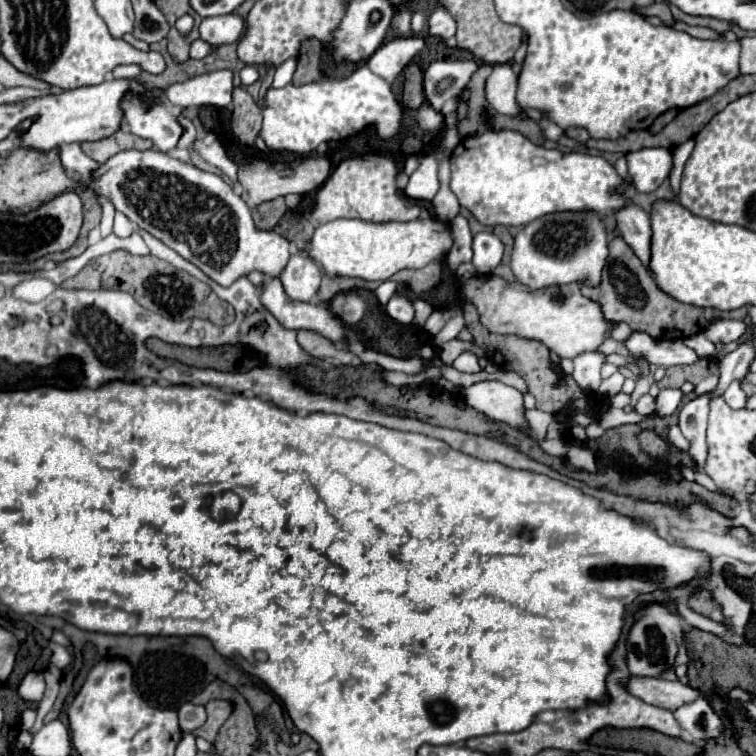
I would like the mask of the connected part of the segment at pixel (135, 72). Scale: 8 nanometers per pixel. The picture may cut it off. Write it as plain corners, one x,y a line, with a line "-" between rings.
129,64
129,66
117,66
113,70
113,76
115,78
139,78
141,74
141,68
137,64

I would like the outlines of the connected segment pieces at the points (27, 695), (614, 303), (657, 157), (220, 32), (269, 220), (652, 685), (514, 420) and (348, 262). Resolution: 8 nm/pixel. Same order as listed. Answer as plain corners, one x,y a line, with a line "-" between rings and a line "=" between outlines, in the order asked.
29,672
19,684
19,696
29,702
39,702
43,698
45,678
41,672
=
615,236
609,242
607,262
605,262
605,268
601,272
599,286
589,288
587,284
583,284
581,292
585,296
589,296
591,300
597,300
603,306
603,312
605,312
605,316
609,316
609,320
627,322
633,330
645,332
653,338
685,338
685,336
691,336
691,334
699,332
701,316
703,316
703,330
715,318
743,320
747,316
747,308
739,308
737,312
717,312
713,308
695,308
695,306
687,306
687,304
677,302
675,298
665,294
655,284
655,280
649,276
649,272
645,272
645,266
641,264
641,260
637,260
637,256
633,256
633,252
629,252
629,246
625,244
625,240
621,240
621,236
=
643,148
629,152
627,164
637,192
653,192
669,176
673,158
667,148
=
225,14
205,18
199,26
201,40
219,46
219,44
233,44
241,38
245,30
245,20
239,14
=
277,198
277,200
271,200
271,202
259,204
259,206
253,210
253,218
255,218
255,224
257,224
259,228
273,230
273,226
279,222
279,218
281,218
285,212
287,212
285,200
283,200
283,198
=
633,676
633,694
641,696
641,700
647,704
675,712
677,708
695,702
701,696
701,690
693,688
691,684
=
487,380
465,388
461,394
465,396
469,406
483,412
491,420
505,422
523,432
531,432
523,418
523,396
519,390
503,382
=
427,218
411,222
365,222
365,220
331,220
315,228
307,246
307,254
321,264
327,276
361,278
369,282
385,282
405,268
423,268
443,258
451,248
451,230
447,224

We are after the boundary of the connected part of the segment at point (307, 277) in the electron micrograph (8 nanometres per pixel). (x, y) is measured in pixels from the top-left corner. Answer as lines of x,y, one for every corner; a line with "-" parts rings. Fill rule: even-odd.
297,252
289,258
281,282
291,300
311,302
321,284
321,270
309,260
309,256
305,256
305,252

